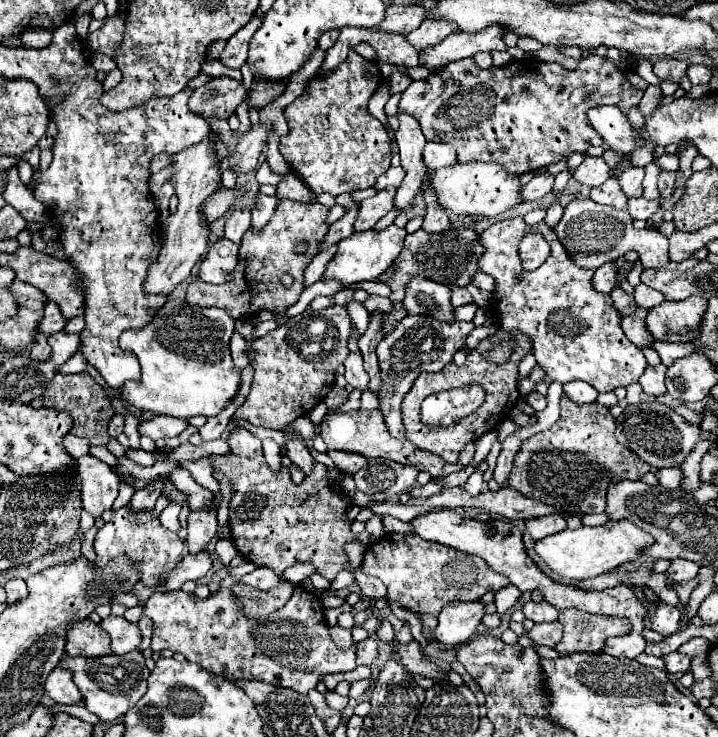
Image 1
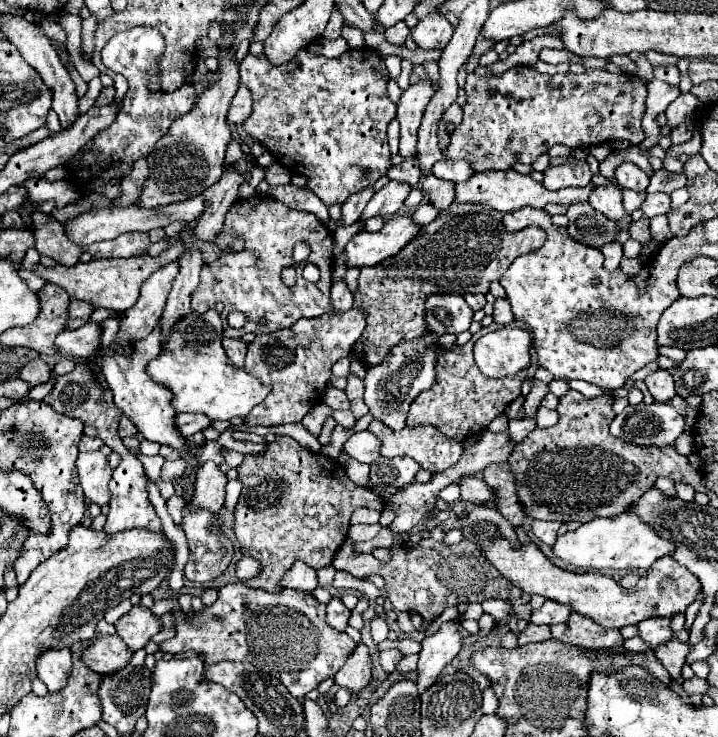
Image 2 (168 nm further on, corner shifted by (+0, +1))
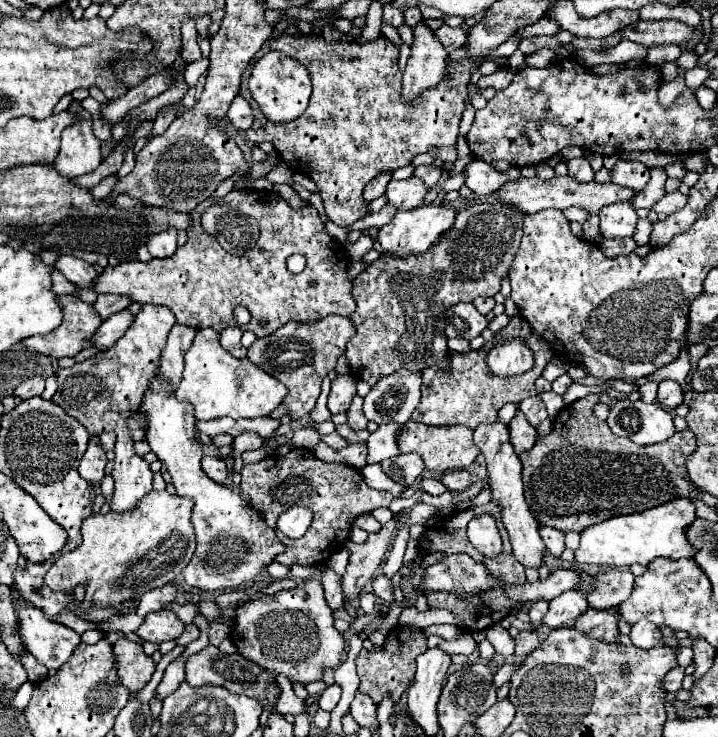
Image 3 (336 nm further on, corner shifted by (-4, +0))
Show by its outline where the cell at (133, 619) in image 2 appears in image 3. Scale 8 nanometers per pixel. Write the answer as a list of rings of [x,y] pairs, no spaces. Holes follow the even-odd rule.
[[[150,611],[144,623],[138,627],[136,635],[150,643],[172,641],[184,631],[184,623],[172,611]]]

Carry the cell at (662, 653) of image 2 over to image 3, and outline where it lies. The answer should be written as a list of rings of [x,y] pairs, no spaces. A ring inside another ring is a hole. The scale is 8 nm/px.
[[[674,667],[662,681],[662,687],[666,691],[678,691],[682,689],[682,679],[684,679],[684,669],[682,667]]]

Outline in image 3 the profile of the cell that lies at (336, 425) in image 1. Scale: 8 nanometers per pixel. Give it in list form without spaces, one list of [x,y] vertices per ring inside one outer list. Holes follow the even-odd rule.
[[[408,421],[400,429],[398,449],[400,449],[400,453],[416,451],[424,459],[426,469],[434,475],[444,475],[444,473],[454,471],[454,469],[466,469],[474,463],[476,455],[480,453],[478,447],[474,447],[474,443],[472,443],[472,429],[468,429],[468,427],[462,427],[462,425],[456,425],[456,427],[430,427],[430,425],[414,423],[414,421]]]

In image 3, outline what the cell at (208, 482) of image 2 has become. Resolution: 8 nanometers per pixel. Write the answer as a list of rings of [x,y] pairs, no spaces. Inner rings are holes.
[[[204,457],[204,459],[202,459],[202,469],[204,469],[204,473],[206,473],[212,481],[216,481],[216,483],[220,483],[220,485],[224,485],[226,479],[228,479],[226,463],[224,463],[222,459],[218,459],[218,457]]]

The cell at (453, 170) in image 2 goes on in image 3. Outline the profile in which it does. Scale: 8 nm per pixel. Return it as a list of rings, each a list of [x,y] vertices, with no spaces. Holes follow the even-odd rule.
[[[474,159],[474,161],[470,161],[470,163],[464,167],[464,177],[466,177],[466,179],[464,179],[464,185],[470,187],[474,193],[478,193],[478,195],[490,195],[490,193],[494,193],[502,183],[520,177],[520,169],[510,167],[508,173],[498,173],[492,165]]]

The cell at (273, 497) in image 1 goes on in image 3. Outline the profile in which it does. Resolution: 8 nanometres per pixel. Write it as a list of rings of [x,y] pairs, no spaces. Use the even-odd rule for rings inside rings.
[[[292,447],[284,457],[272,455],[254,465],[244,465],[240,491],[242,495],[246,495],[250,507],[260,513],[268,527],[274,527],[276,519],[292,505],[306,505],[314,513],[310,529],[304,537],[288,539],[286,535],[278,535],[286,551],[280,553],[276,561],[286,567],[294,563],[316,565],[328,561],[330,553],[340,551],[346,545],[350,527],[356,517],[378,507],[388,507],[394,499],[388,491],[376,491],[368,487],[364,479],[360,483],[358,469],[344,463],[326,463],[314,457],[312,451],[298,447]]]

